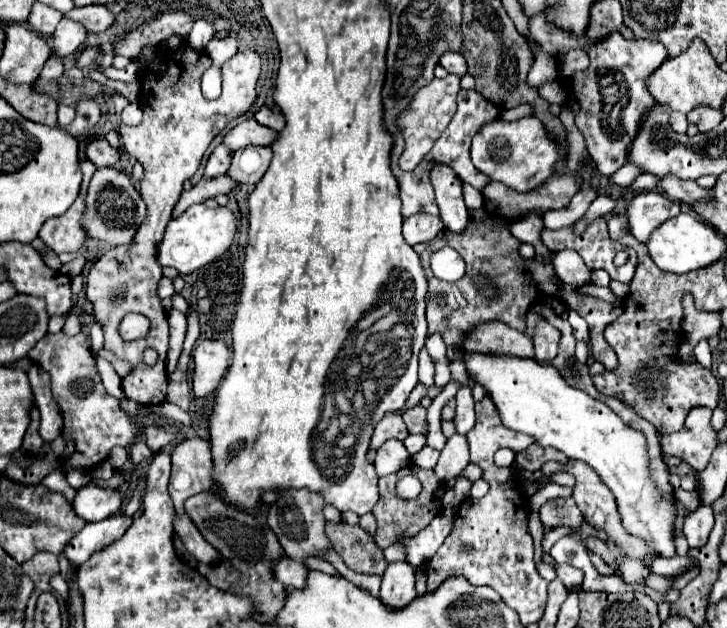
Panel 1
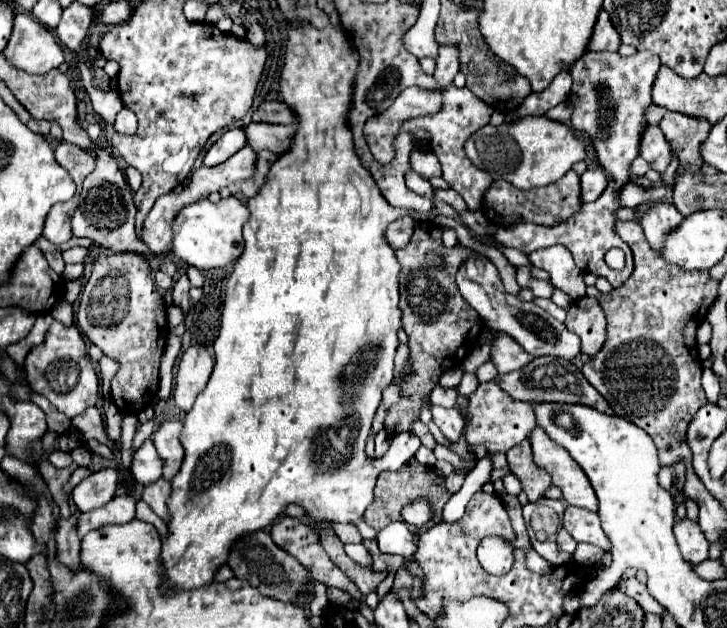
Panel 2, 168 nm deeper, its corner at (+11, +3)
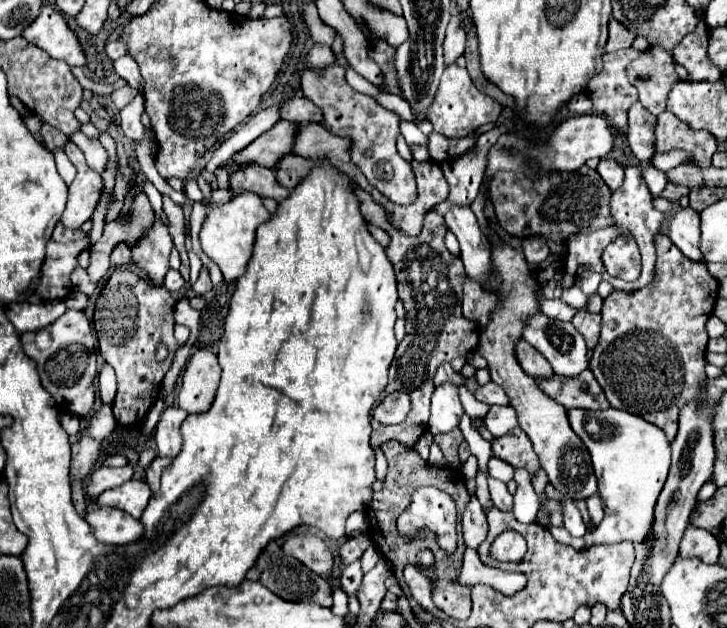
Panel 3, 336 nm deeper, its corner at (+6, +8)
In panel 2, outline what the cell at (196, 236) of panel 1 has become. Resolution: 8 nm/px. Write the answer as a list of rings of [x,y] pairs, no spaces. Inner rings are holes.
[[[229,196],[219,200],[217,204],[209,202],[207,198],[193,202],[181,210],[177,220],[173,222],[173,246],[169,256],[173,260],[185,260],[189,266],[199,270],[213,270],[225,268],[235,262],[243,252],[243,236],[241,228],[249,220],[249,208],[243,206],[237,198]]]

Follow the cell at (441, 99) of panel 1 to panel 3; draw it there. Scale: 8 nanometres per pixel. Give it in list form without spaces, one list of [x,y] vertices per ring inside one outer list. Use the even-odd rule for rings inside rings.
[[[452,15],[448,29],[446,29],[446,39],[444,39],[444,63],[452,65],[462,53],[464,53],[464,41],[466,33],[460,25],[458,15]]]

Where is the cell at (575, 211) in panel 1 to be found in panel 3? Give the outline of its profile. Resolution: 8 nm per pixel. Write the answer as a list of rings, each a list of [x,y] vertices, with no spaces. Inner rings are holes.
[[[600,159],[596,171],[604,179],[604,183],[610,187],[610,191],[616,191],[624,181],[624,167],[614,159]]]

